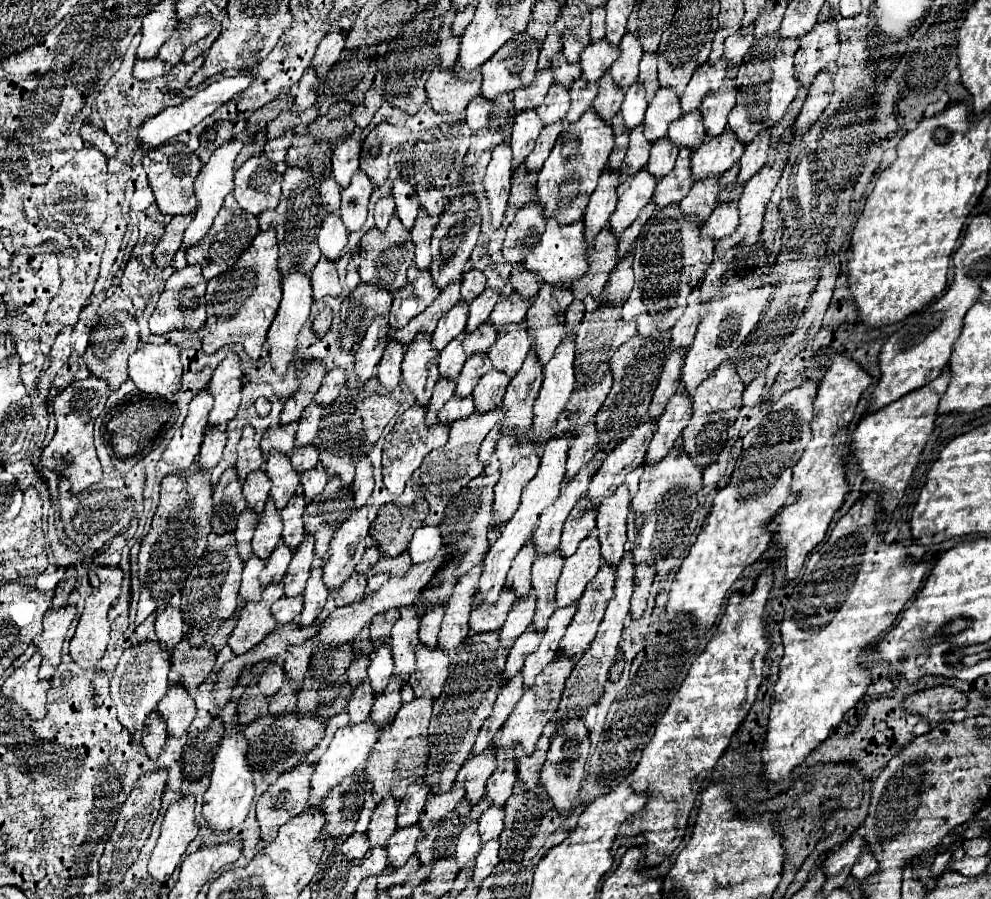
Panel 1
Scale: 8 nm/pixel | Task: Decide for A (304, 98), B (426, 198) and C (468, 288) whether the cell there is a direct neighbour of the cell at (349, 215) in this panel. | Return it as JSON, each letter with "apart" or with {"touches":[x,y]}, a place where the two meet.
{"A":"apart","B":"apart","C":"apart"}

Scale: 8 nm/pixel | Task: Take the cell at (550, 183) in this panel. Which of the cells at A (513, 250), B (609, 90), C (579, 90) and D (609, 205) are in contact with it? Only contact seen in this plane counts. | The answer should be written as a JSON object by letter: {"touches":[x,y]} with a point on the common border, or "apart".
{"A":{"touches":[541,205]},"B":{"touches":[600,115]},"C":{"touches":[579,116]},"D":{"touches":[592,193]}}

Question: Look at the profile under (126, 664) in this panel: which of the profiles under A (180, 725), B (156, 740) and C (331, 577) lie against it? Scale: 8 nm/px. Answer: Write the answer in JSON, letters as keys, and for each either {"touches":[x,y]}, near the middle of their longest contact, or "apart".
{"A":{"touches":[162,697]},"B":{"touches":[148,716]},"C":"apart"}

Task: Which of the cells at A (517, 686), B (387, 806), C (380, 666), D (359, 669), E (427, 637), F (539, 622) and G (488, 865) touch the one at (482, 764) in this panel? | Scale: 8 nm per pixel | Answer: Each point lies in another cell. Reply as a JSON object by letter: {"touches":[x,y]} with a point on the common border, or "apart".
{"A":{"touches":[483,750]},"B":"apart","C":"apart","D":"apart","E":"apart","F":"apart","G":"apart"}

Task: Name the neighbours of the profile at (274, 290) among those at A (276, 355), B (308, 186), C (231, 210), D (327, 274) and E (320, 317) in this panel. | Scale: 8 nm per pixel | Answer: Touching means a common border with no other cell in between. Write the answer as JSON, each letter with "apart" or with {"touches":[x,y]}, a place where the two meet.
{"A":{"touches":[278,305]},"B":{"touches":[277,245]},"C":{"touches":[236,259]},"D":"apart","E":"apart"}

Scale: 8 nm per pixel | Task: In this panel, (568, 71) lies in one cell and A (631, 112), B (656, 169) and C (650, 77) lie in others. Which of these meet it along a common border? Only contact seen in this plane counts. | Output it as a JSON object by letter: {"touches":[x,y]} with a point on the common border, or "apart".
{"A":"apart","B":"apart","C":"apart"}

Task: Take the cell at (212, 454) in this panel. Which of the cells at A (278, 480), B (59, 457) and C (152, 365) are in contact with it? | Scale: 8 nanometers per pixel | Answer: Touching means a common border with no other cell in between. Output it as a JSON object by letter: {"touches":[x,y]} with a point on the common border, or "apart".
{"A":"apart","B":"apart","C":"apart"}

